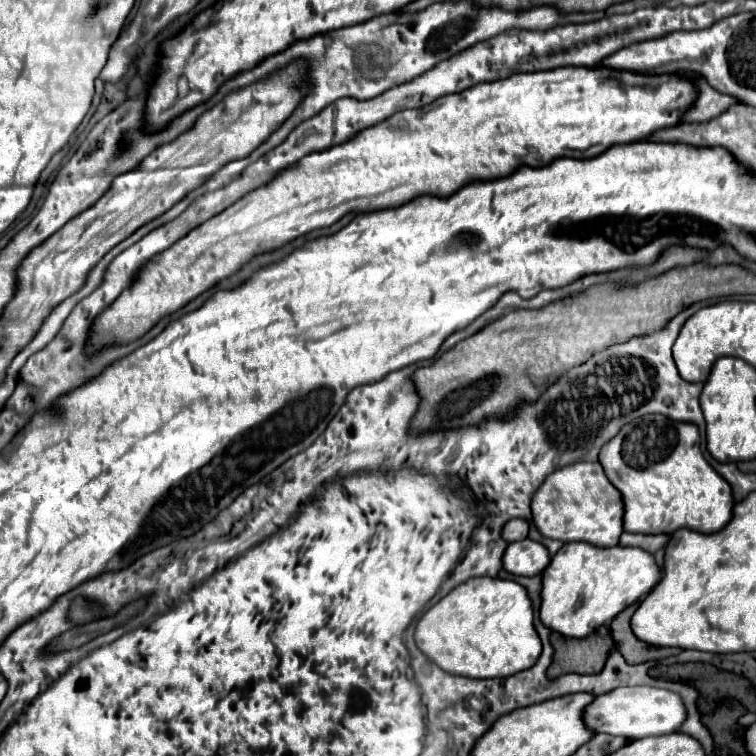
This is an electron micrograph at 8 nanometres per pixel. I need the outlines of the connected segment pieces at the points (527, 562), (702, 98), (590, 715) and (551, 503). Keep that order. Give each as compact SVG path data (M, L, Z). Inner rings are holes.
M529 538L509 544L505 552L505 570L517 576L539 576L549 566L549 562L549 550Z
M703 78L695 80L695 84L699 88L699 98L697 98L697 104L685 114L685 122L711 120L711 118L719 116L721 112L725 112L731 104L737 102L735 98L725 96L725 94L717 92L715 88L711 88Z
M653 686L617 688L613 692L597 696L597 700L585 710L585 722L593 732L607 732L611 736L623 736L629 740L679 732L685 718L687 710L681 696L671 690Z
M577 462L565 468L559 468L559 472L553 472L545 478L545 484L533 494L533 522L537 530L553 540L561 542L589 542L593 546L617 546L619 538L623 534L623 500L621 492L609 482L605 476L605 470L599 462Z

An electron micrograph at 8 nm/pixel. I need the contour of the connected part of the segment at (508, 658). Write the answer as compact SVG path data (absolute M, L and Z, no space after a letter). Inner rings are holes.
M477 578L453 588L421 616L415 644L445 672L467 678L507 678L531 668L541 656L527 590L503 578Z

